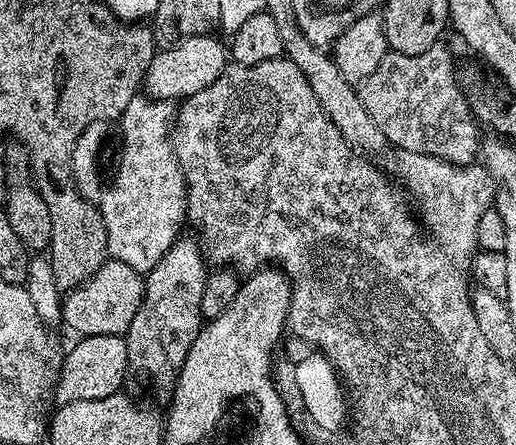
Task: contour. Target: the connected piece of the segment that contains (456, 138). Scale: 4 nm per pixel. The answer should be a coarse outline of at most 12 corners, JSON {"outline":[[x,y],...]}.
{"outline":[[445,45],[388,51],[358,93],[388,145],[473,164]]}

